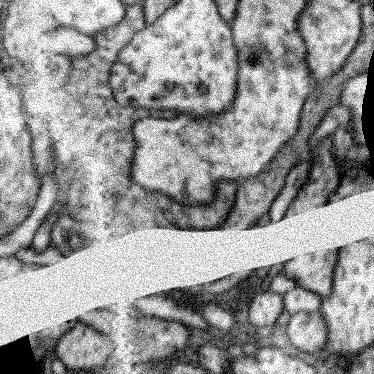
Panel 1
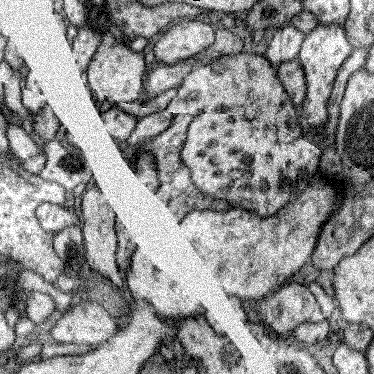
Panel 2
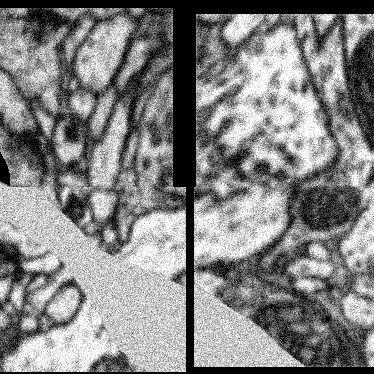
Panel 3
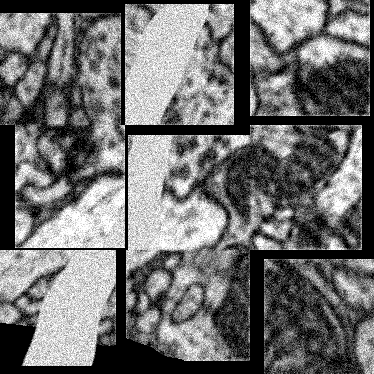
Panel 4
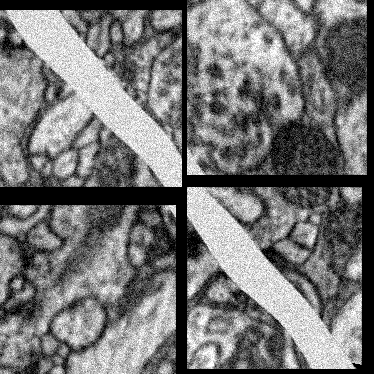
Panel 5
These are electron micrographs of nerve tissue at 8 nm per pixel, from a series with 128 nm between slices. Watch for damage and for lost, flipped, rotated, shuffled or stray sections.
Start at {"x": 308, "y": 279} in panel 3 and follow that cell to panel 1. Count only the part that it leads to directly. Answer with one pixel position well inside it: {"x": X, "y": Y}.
{"x": 265, "y": 310}

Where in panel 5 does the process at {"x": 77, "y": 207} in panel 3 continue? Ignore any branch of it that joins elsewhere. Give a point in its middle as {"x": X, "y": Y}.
{"x": 42, "y": 239}

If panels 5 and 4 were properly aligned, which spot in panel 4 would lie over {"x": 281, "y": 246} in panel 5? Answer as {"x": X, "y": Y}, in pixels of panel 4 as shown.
{"x": 254, "y": 238}

